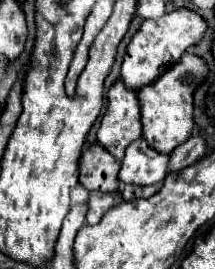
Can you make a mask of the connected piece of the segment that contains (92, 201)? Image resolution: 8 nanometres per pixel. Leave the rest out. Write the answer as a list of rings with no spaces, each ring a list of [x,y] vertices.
[[[92,191],[88,197],[88,217],[86,225],[96,225],[104,217],[108,209],[114,207],[118,199],[118,193],[102,193],[102,191]]]

